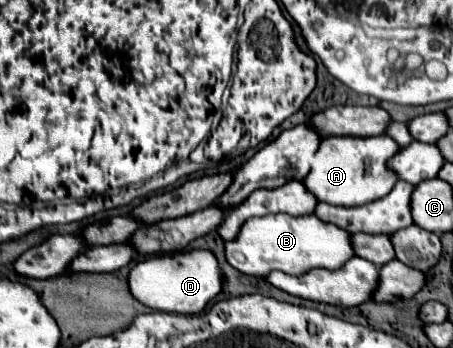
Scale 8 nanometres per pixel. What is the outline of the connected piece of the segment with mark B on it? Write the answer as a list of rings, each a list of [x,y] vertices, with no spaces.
[[[264,215],[258,219],[248,219],[242,225],[242,231],[234,241],[226,243],[226,259],[232,267],[242,273],[266,277],[270,271],[284,271],[288,275],[302,275],[302,271],[310,271],[316,267],[324,269],[340,269],[348,259],[352,259],[354,245],[352,235],[342,229],[334,227],[334,223],[326,223],[316,215]]]

